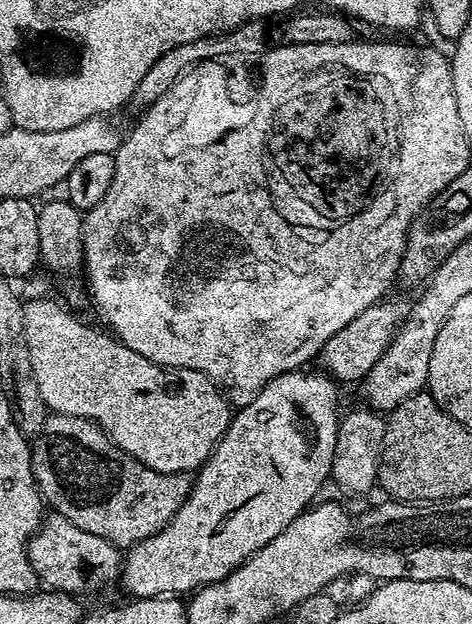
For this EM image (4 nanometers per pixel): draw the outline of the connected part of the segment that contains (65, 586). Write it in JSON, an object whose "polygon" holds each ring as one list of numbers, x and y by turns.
{"polygon":[[50,512,42,519,42,524,26,544,26,555,43,587,71,596,81,595,90,574,92,583,106,586,113,578,117,579,124,558,119,547,114,546,104,536,92,536,84,528,76,528,72,520,63,514]]}

